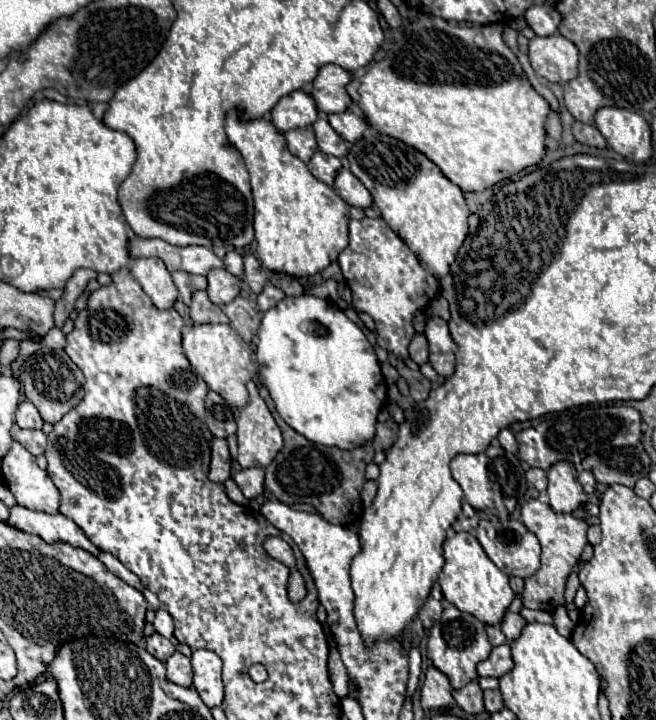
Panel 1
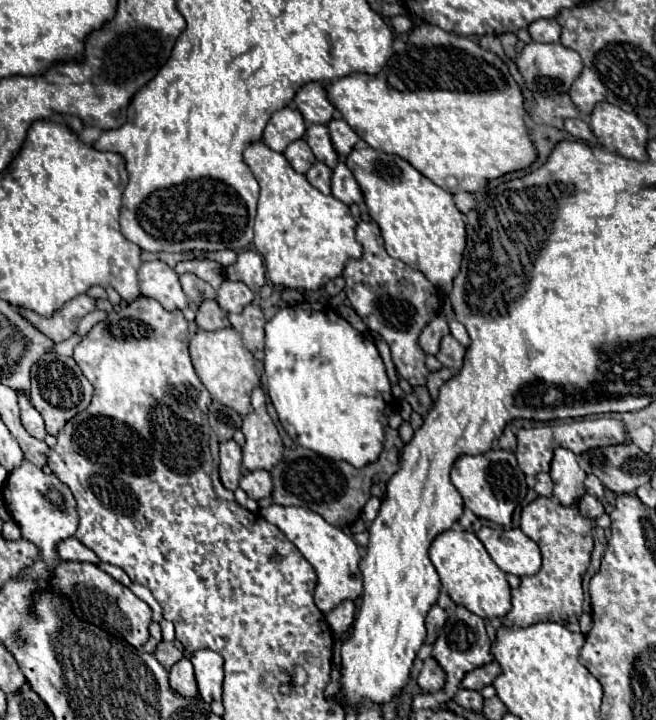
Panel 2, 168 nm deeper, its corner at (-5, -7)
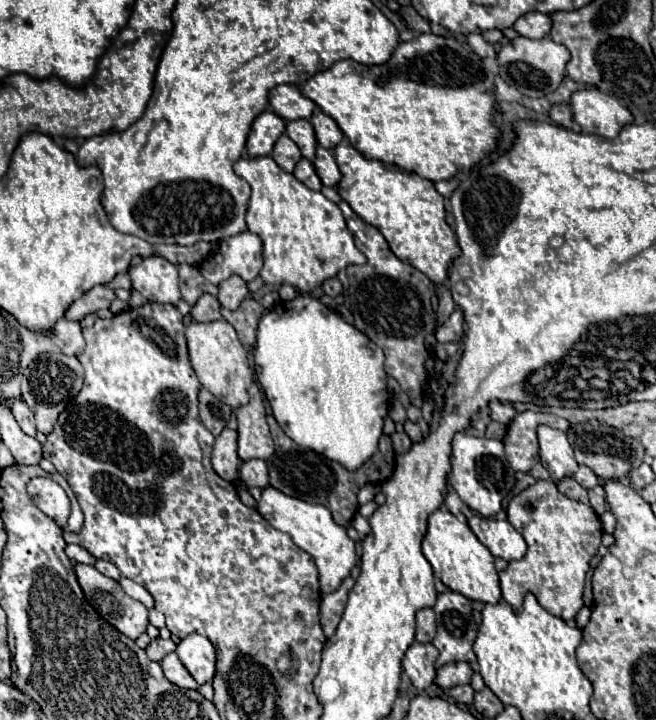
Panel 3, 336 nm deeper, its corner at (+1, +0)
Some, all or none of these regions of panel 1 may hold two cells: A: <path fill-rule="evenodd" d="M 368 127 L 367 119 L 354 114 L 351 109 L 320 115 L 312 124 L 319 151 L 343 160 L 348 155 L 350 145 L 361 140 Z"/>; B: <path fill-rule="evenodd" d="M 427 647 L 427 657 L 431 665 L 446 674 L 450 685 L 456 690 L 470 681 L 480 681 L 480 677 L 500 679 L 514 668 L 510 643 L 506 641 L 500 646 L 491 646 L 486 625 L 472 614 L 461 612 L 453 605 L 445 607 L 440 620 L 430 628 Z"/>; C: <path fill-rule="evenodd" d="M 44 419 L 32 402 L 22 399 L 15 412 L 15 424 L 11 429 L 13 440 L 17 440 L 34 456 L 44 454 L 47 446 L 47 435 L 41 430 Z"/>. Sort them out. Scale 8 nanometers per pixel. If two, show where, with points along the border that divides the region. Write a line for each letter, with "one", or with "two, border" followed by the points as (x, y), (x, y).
A: two, border (326, 116), (330, 126), (349, 146)
B: two, border (493, 647), (486, 658), (476, 667), (477, 672), (481, 676)
C: two, border (15, 423), (24, 428), (40, 429)

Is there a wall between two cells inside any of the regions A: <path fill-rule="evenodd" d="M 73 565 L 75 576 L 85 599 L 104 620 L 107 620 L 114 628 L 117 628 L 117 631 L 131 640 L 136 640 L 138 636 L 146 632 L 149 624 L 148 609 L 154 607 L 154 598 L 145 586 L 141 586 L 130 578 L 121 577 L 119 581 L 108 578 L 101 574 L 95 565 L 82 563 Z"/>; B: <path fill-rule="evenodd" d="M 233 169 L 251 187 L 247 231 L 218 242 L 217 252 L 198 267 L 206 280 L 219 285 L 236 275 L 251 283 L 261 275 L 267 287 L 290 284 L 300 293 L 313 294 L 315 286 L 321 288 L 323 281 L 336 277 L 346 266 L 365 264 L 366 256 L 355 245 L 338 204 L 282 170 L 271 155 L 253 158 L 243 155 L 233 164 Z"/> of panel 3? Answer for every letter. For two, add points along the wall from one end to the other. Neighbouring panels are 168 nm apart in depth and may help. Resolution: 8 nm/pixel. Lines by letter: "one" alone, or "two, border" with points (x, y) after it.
A: two, border (119, 581), (120, 587), (147, 609)
B: two, border (247, 231), (252, 232), (261, 243), (263, 262), (260, 267), (260, 274)

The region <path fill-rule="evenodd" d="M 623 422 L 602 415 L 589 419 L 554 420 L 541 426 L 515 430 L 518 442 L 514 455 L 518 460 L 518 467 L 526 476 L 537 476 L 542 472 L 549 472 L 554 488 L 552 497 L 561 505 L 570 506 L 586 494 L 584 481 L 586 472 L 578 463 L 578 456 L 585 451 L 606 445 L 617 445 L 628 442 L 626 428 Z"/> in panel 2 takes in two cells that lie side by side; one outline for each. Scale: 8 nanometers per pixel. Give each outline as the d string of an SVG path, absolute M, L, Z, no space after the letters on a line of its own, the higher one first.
M602 415L589 419L570 419L570 420L554 420L552 422L543 423L541 426L523 428L515 430L518 442L514 455L518 460L518 467L526 476L537 476L542 472L550 472L551 460L557 447L564 447L573 451L575 456L581 456L585 451L596 447L606 445L617 445L618 443L628 442L626 437L626 428L623 422L613 419L608 415Z
M557 447L551 460L549 475L553 480L552 497L561 505L570 506L586 494L586 472L578 463L578 456L564 447Z

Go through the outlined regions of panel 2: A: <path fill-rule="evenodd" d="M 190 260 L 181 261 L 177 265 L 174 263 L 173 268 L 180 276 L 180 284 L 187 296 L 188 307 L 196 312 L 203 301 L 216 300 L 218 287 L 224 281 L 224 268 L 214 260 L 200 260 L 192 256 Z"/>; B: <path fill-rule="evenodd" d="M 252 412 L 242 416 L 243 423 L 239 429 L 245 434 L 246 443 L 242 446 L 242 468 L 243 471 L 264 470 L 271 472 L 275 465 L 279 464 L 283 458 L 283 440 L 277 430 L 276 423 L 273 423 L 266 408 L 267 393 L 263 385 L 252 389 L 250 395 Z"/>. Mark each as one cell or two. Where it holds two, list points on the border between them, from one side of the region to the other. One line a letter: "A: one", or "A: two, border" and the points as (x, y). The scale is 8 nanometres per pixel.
A: two, border (180, 276), (185, 271), (193, 272), (216, 290)
B: one

